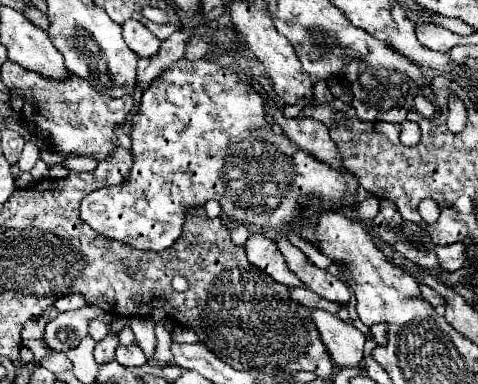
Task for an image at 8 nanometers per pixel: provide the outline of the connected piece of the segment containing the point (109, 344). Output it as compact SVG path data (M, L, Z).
M109 333L103 341L95 345L95 361L99 365L105 365L115 359L115 349L117 349L117 333Z

